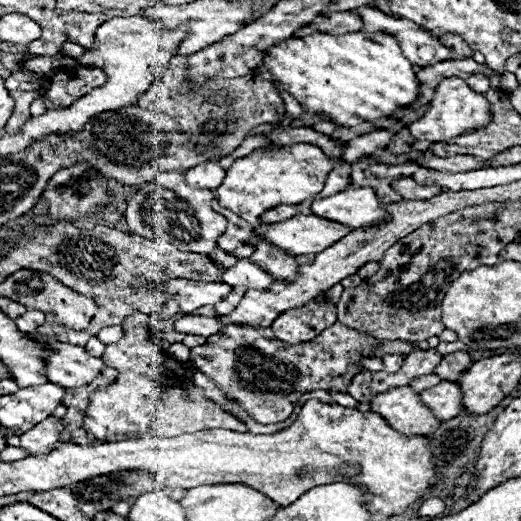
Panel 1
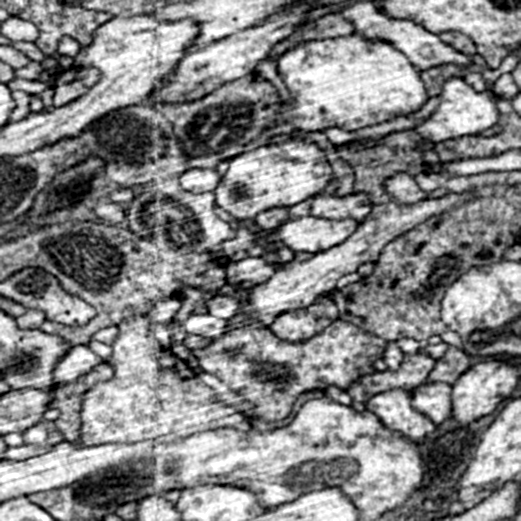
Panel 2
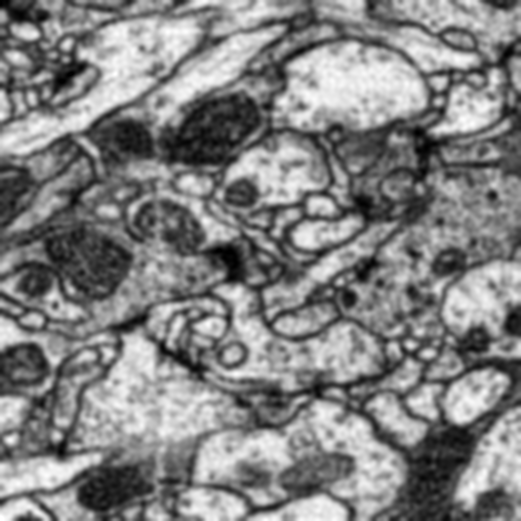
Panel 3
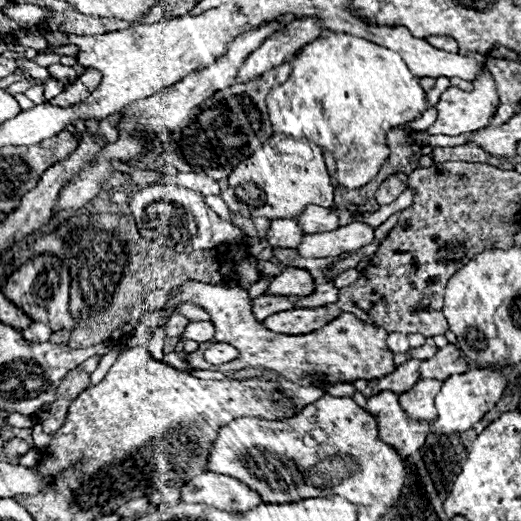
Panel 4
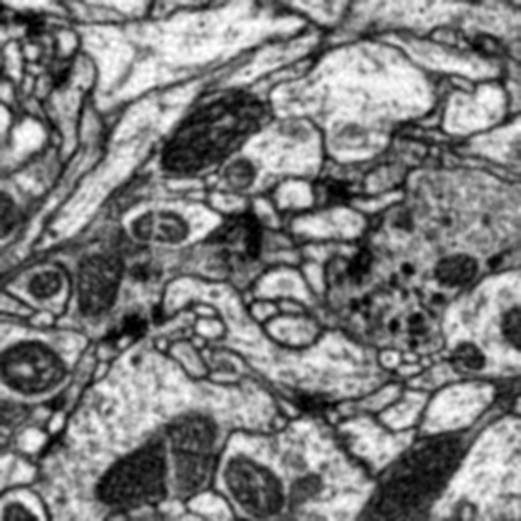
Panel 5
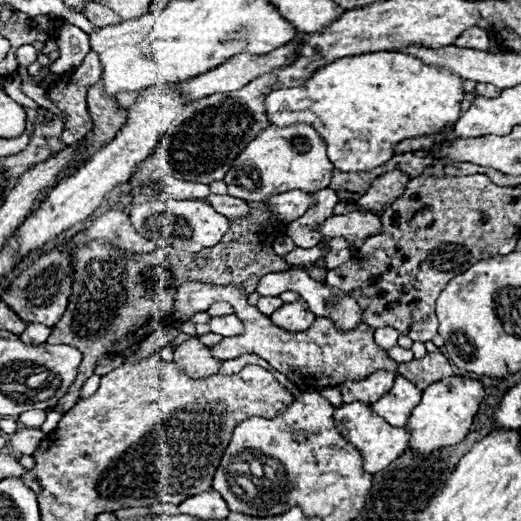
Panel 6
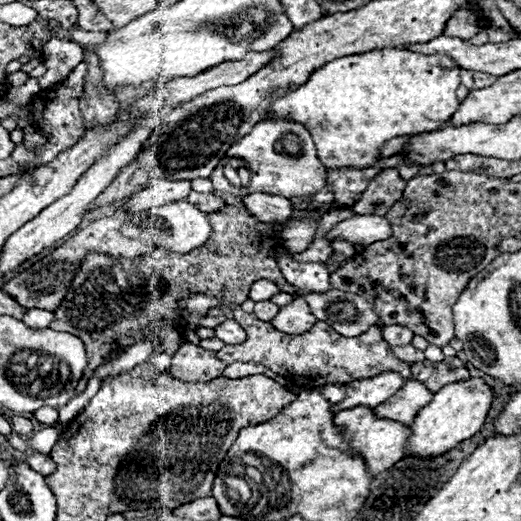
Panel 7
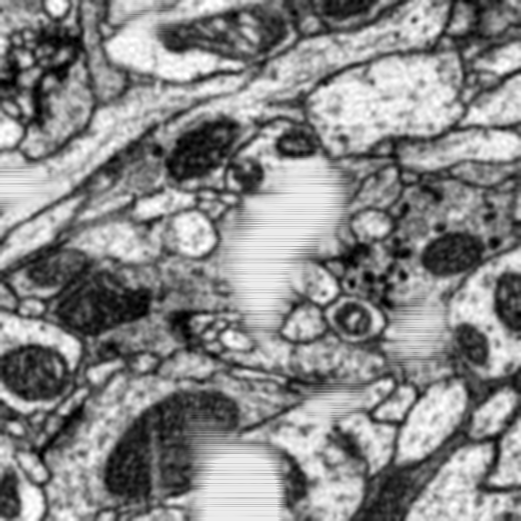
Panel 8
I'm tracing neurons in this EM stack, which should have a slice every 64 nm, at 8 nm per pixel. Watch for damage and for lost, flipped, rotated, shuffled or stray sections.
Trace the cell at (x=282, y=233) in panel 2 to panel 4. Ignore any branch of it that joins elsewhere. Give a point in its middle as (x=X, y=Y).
(x=323, y=245)

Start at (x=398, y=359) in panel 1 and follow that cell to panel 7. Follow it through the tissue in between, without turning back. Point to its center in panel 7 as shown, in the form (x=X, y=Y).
(x=395, y=336)

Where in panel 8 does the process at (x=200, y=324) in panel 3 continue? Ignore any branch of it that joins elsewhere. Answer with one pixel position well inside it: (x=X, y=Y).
(x=234, y=340)

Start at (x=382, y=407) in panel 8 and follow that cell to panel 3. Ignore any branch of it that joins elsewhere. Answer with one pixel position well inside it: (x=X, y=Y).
(x=424, y=402)

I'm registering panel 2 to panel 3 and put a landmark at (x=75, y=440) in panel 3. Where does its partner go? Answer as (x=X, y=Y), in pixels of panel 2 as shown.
(x=75, y=440)

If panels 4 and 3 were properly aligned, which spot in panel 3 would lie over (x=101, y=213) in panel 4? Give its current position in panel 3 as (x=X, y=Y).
(x=91, y=225)

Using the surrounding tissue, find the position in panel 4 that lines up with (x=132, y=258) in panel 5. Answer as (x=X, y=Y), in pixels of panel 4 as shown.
(x=136, y=253)

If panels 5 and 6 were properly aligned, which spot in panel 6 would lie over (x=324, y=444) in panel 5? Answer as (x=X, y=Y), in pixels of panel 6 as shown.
(x=331, y=426)

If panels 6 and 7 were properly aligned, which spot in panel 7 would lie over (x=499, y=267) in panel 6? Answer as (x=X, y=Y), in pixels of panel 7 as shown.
(x=514, y=264)

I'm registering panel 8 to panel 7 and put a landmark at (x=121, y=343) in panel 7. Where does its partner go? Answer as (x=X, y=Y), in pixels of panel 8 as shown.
(x=114, y=339)

